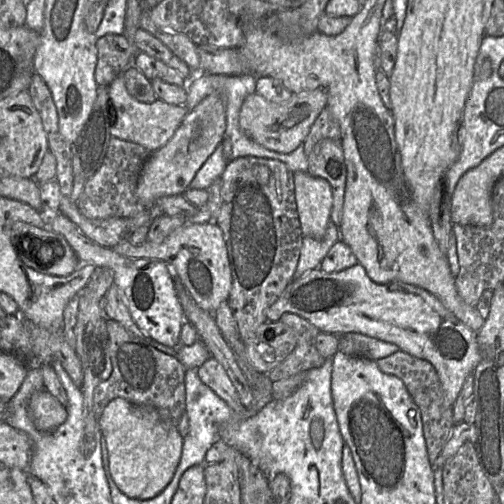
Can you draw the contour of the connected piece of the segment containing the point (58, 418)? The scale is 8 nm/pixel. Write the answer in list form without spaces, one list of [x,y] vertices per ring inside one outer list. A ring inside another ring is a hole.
[[[45,388],[32,394],[28,402],[28,413],[37,430],[54,432],[67,419],[67,410]]]

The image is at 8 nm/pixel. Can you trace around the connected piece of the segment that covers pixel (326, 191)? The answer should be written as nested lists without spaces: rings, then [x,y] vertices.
[[[294,172],[294,190],[303,237],[322,239],[331,219],[332,190],[329,183],[308,172]]]

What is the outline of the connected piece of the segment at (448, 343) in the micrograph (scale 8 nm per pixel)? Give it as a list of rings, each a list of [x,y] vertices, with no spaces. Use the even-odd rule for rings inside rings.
[[[360,263],[334,273],[313,269],[291,281],[267,309],[266,317],[270,322],[278,322],[285,313],[300,316],[320,332],[360,333],[393,343],[401,351],[428,361],[439,376],[445,409],[453,410],[466,377],[483,358],[477,332],[462,323],[438,298],[422,288],[399,281],[375,283]]]

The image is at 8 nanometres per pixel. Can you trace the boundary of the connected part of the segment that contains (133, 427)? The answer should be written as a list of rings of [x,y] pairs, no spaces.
[[[117,398],[112,400],[104,409],[99,422],[98,422],[100,431],[103,435],[103,438],[106,442],[107,450],[108,450],[108,456],[109,456],[109,464],[110,464],[110,472],[113,477],[113,480],[115,481],[117,487],[129,498],[137,499],[137,500],[149,500],[156,496],[158,496],[171,482],[175,471],[177,469],[177,466],[179,464],[181,455],[182,455],[182,449],[183,449],[183,437],[180,434],[178,428],[176,426],[173,426],[166,420],[164,420],[159,412],[151,407],[147,406],[139,406],[135,405],[125,399]]]

